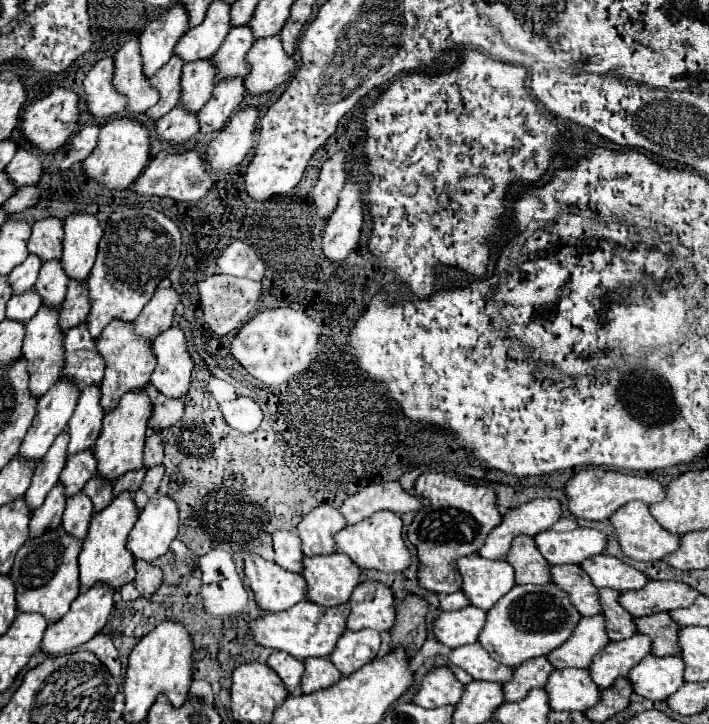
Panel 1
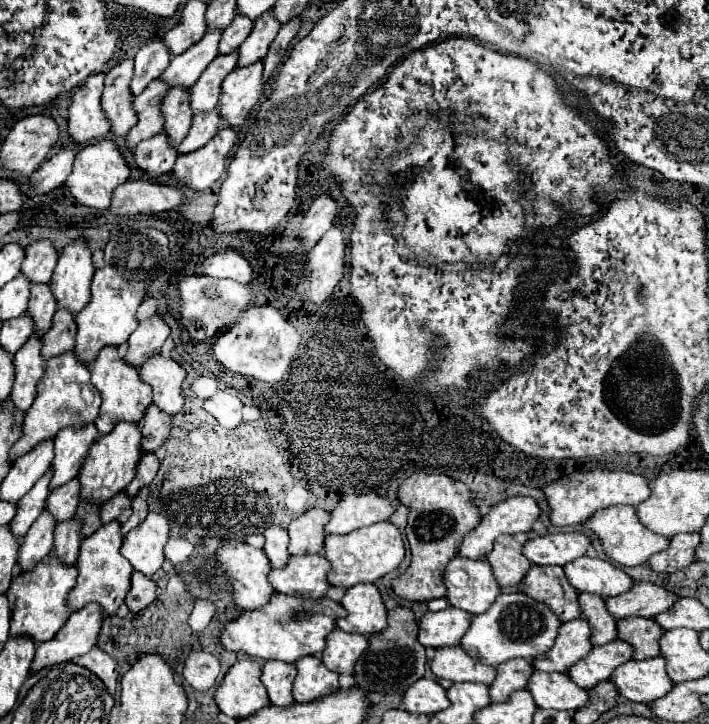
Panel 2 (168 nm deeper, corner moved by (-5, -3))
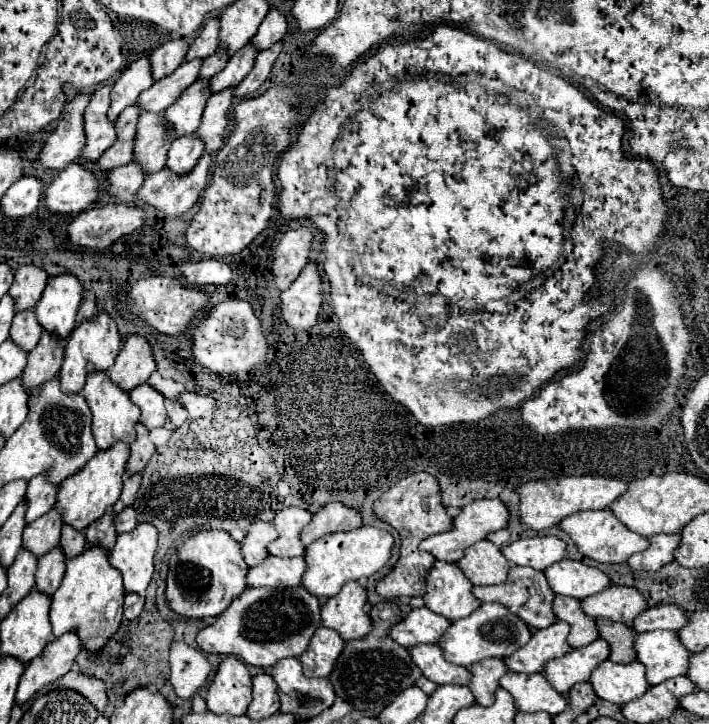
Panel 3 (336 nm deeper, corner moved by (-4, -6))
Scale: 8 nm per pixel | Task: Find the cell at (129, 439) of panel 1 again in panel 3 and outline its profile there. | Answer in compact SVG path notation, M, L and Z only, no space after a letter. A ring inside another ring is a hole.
M115 443L109 449L101 449L85 463L77 475L71 475L61 483L57 493L55 507L61 507L61 515L65 515L65 523L75 529L85 529L89 523L97 521L107 507L113 507L113 503L119 499L123 489L123 475L125 475L125 461L129 459L129 445L127 443Z

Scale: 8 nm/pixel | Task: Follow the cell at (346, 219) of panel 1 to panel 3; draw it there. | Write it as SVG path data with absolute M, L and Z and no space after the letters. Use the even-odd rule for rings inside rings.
M309 261L289 289L281 293L281 315L293 329L309 329L317 323L325 299L325 283L319 263Z

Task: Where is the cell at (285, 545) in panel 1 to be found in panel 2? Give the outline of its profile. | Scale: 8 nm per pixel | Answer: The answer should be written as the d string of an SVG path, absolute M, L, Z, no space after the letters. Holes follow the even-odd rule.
M268 526L264 530L264 554L270 560L272 568L284 568L290 554L288 554L288 532L280 526Z

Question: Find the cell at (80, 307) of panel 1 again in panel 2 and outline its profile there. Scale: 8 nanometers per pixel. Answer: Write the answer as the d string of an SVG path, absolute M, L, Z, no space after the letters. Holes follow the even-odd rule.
M58 310L52 318L52 328L42 336L42 358L50 360L52 356L72 350L74 334L76 334L74 314L70 314L68 310Z

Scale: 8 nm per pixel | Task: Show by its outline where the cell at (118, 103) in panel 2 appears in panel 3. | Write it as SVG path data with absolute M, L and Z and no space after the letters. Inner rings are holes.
M101 83L93 93L89 107L85 109L87 145L81 155L83 161L97 161L117 141L115 123L111 123L107 117L107 111L111 107L109 99L111 89L113 89L111 83Z

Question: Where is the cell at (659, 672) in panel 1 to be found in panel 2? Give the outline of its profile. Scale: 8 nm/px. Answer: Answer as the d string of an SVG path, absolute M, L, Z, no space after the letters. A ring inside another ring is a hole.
M656 656L650 660L628 660L614 668L610 682L616 686L618 694L632 700L650 704L660 696L668 694L672 682L666 674L666 660Z

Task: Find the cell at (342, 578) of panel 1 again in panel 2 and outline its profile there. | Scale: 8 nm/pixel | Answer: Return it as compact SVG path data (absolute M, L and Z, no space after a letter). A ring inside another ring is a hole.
M290 556L286 568L282 570L270 570L270 584L276 592L282 594L294 594L302 598L324 598L324 592L330 588L326 576L330 572L330 562L324 556Z

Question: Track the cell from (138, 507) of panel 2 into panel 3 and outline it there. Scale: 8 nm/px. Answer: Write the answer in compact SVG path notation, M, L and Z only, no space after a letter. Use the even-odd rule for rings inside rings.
M125 507L117 517L115 517L115 529L117 533L127 533L133 531L137 525L137 513L133 507Z

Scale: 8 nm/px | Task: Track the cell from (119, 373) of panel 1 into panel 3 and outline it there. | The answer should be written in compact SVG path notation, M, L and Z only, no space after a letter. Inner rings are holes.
M89 367L89 375L87 375L87 383L81 391L81 395L85 397L87 405L91 407L91 413L93 413L93 437L97 441L97 447L99 449L107 449L111 447L113 443L117 441L125 441L125 443L131 443L135 439L135 425L139 421L139 407L131 403L129 395L109 379L107 371L97 371L95 367Z

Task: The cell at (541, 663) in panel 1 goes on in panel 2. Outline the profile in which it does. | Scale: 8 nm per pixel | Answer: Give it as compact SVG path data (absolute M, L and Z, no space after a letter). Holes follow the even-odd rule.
M524 658L518 660L506 660L506 664L498 664L494 684L490 684L490 698L492 702L504 702L508 696L516 690L526 688L526 680L534 672L532 664Z

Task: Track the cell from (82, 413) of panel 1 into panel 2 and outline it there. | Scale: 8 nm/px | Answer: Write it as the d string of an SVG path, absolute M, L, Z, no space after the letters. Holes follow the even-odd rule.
M88 424L86 428L64 428L62 432L58 432L58 436L54 438L54 458L50 464L50 492L78 474L90 446L94 444L96 434L98 430L94 428L94 424Z

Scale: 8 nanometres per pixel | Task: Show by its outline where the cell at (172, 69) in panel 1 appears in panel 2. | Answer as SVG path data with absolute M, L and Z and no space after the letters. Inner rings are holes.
M154 80L146 92L136 96L132 100L132 106L138 114L136 126L126 136L126 148L136 148L142 140L148 140L150 136L156 136L162 132L162 114L160 114L160 100L166 94L168 86L160 80Z

